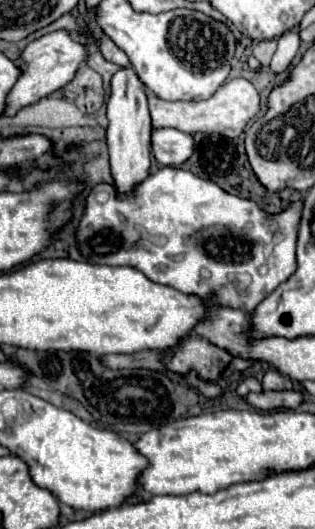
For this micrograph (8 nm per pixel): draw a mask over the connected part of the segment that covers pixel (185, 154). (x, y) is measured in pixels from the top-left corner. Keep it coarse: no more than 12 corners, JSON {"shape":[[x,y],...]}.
{"shape":[[176,128],[152,132],[162,166],[180,166],[194,152],[194,136]]}

